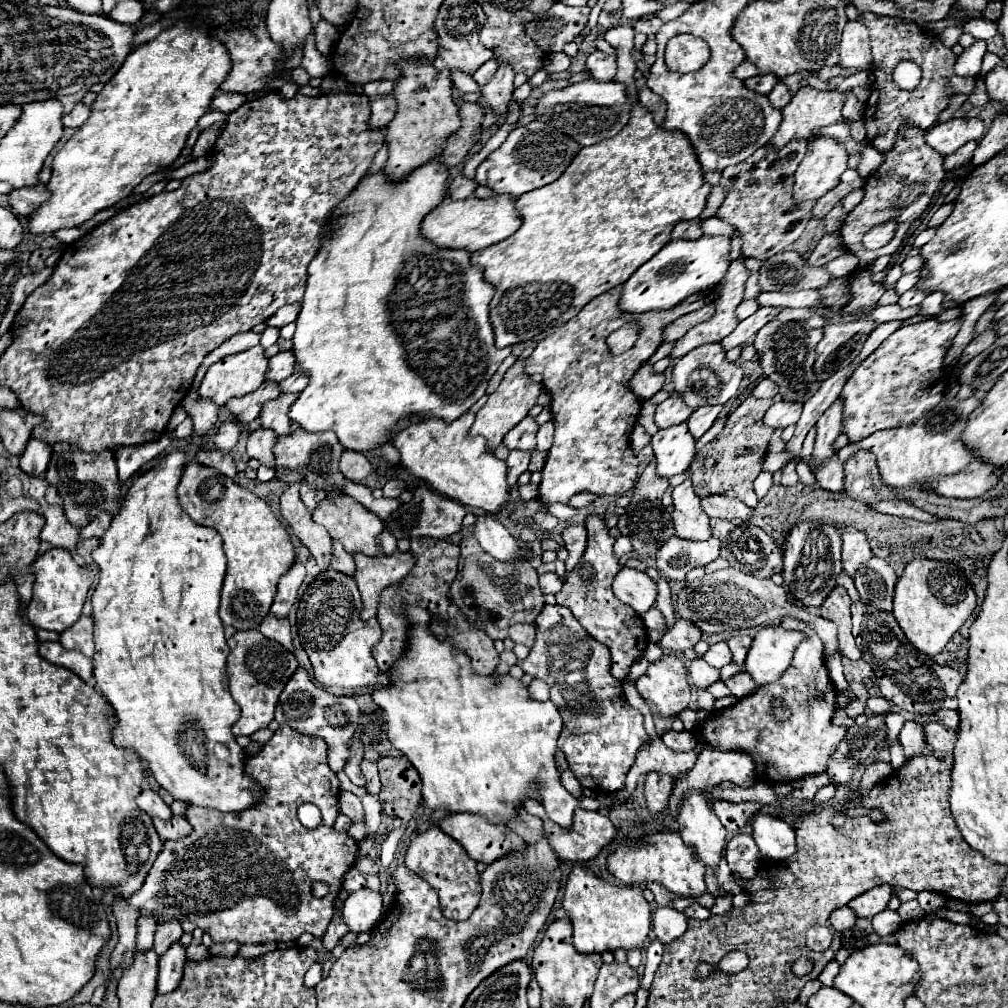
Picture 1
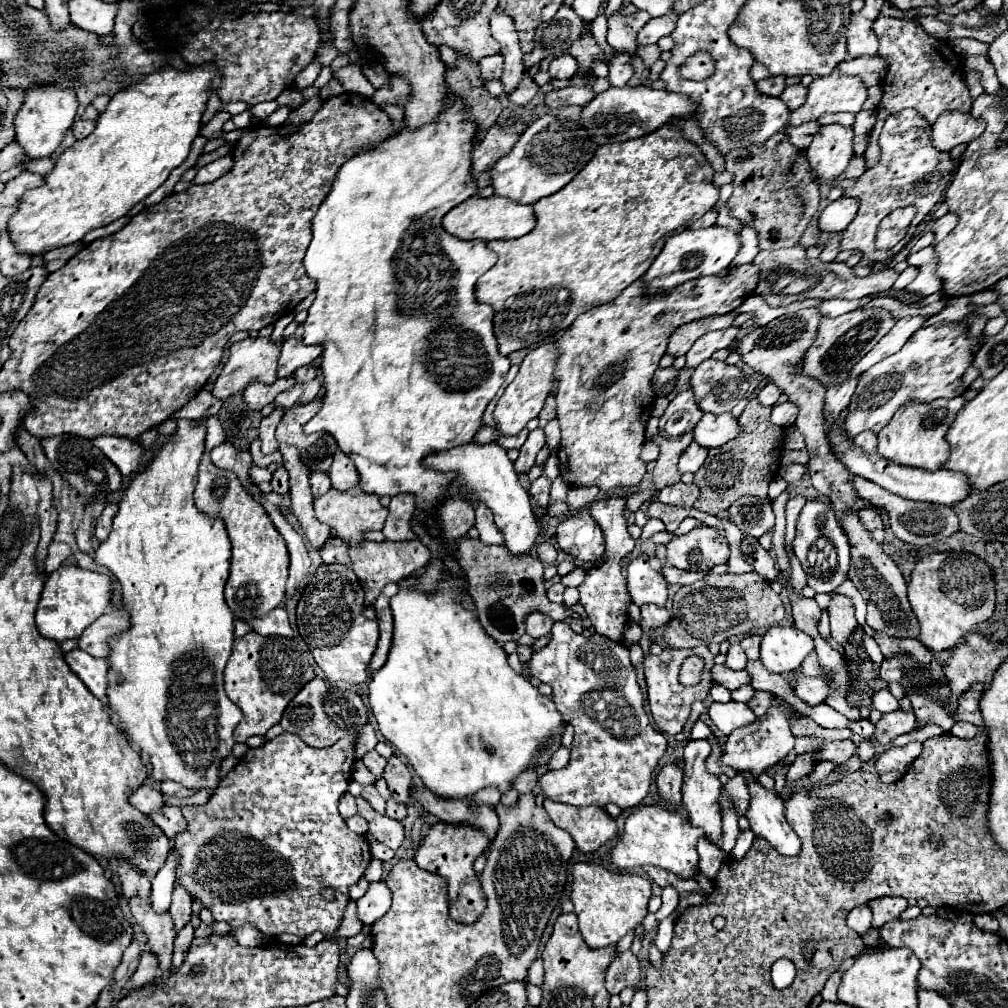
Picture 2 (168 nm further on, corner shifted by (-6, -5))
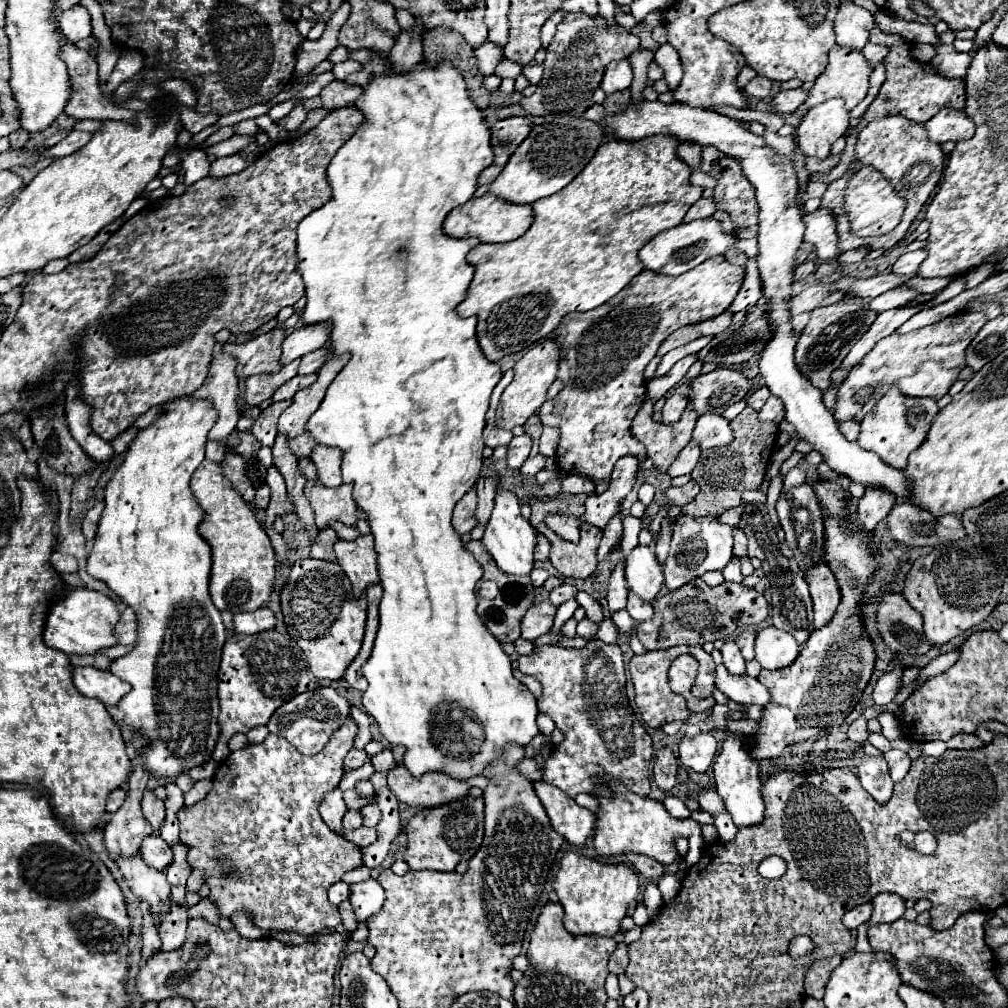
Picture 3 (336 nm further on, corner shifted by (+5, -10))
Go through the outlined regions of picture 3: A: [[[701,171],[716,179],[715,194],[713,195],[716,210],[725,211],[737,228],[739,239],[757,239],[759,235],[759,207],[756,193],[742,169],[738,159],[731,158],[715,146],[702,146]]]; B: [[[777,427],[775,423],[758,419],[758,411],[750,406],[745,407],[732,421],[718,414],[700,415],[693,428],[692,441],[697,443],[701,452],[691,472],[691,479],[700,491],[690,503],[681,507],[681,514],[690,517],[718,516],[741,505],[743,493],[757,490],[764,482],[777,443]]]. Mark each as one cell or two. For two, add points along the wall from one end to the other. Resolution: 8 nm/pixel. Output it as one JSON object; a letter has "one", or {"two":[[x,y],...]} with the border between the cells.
{"A":"one","B":{"two":[[730,421],[733,439],[727,445],[711,447],[701,451]]}}

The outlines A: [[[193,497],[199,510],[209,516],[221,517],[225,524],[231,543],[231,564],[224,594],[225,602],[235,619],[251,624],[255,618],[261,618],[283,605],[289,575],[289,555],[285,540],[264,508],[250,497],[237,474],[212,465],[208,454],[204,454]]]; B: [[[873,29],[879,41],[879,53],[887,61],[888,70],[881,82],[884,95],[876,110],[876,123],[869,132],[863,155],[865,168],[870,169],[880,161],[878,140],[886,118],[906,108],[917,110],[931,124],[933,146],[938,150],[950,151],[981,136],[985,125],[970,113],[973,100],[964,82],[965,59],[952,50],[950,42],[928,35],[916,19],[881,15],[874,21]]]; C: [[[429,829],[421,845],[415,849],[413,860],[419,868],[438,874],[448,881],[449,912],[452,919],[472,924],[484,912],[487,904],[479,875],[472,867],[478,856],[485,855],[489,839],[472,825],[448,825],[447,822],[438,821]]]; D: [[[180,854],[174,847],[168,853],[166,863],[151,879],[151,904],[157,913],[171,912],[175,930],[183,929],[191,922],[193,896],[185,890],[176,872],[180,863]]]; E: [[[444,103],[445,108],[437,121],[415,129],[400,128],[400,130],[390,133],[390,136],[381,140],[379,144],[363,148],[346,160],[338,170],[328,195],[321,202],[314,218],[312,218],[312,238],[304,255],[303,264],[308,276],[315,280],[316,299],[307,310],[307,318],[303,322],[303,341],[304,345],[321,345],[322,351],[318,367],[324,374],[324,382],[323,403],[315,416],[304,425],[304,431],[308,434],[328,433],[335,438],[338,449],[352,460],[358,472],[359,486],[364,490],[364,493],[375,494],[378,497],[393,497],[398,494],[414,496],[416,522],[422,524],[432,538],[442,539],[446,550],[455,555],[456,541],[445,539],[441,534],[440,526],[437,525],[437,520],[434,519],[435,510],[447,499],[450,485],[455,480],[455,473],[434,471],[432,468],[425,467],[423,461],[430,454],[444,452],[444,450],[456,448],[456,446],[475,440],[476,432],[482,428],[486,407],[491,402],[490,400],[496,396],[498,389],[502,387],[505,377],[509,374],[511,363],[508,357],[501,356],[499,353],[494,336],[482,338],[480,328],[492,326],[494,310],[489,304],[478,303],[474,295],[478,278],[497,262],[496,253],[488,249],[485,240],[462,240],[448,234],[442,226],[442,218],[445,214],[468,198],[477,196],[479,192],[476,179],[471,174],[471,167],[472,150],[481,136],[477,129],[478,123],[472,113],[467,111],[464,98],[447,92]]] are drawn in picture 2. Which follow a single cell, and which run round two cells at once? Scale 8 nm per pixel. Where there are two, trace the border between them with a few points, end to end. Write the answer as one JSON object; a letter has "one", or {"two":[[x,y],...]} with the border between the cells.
{"A":"one","B":{"two":[[969,113],[958,110],[946,111],[933,124]]},"C":"one","D":{"two":[[176,878],[170,896],[169,910]]},"E":"one"}

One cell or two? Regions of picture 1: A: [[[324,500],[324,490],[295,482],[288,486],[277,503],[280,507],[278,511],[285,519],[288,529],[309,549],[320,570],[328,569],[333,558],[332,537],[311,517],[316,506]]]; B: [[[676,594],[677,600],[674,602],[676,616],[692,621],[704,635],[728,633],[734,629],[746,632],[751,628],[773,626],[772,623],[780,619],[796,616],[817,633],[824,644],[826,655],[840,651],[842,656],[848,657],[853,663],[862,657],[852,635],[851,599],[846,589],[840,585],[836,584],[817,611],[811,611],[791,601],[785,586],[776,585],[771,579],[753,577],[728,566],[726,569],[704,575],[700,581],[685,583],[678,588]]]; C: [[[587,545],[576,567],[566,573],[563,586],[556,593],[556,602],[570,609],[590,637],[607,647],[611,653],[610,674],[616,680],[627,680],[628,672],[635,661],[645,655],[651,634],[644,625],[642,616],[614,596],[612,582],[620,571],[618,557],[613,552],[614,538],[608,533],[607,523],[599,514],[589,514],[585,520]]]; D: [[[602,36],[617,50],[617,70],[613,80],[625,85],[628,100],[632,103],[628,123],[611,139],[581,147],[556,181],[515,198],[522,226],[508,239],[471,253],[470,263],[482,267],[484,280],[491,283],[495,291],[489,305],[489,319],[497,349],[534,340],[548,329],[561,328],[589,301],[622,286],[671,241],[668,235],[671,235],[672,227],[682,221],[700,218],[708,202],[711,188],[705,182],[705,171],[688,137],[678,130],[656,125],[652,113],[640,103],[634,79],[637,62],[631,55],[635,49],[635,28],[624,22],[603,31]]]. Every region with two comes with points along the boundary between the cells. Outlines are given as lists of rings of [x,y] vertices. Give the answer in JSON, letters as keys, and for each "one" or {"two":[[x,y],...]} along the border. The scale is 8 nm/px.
{"A":{"two":[[301,484],[298,494],[305,508],[310,513]]},"B":{"two":[[817,610],[822,616],[829,618],[836,627],[836,640],[839,650]]},"C":"one","D":"one"}

